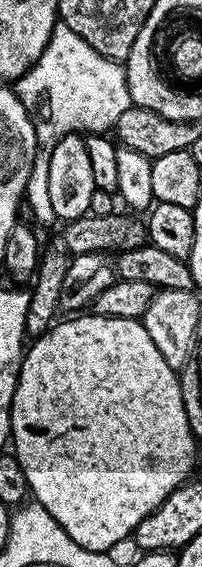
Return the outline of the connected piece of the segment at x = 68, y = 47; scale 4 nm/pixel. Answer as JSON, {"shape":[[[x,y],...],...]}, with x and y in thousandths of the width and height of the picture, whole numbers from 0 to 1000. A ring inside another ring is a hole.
{"shape":[[[282,39],[208,101],[173,115],[173,132],[183,143],[218,152],[223,164],[257,173],[248,201],[262,217],[337,235],[550,233],[584,206],[604,206],[604,199],[624,199],[624,192],[658,187],[629,123],[579,106],[505,101],[505,93],[485,93],[426,72],[406,72],[406,65],[386,65],[386,58],[366,58],[366,51],[347,51],[322,41]]]}

